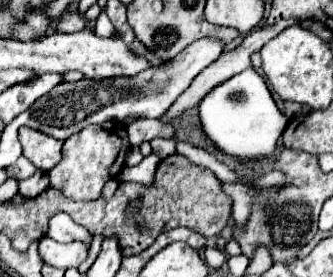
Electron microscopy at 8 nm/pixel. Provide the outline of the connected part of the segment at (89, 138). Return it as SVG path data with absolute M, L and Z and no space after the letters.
M108 121L102 125L90 125L64 141L60 163L48 171L50 187L62 191L64 197L72 201L94 201L100 197L106 181L114 179L122 171L128 151L130 143L124 123Z

